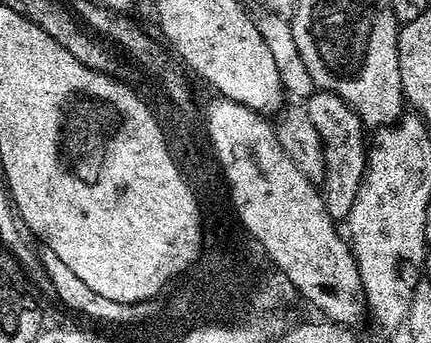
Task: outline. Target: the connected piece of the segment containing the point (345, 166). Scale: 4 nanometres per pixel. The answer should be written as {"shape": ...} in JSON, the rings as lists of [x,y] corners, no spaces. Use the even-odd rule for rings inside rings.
{"shape":[[[314,91],[304,102],[303,108],[315,123],[315,131],[319,131],[321,141],[325,145],[325,182],[323,196],[325,205],[333,220],[341,223],[348,218],[361,182],[365,179],[365,162],[367,160],[367,141],[365,145],[366,126],[362,125],[361,117],[339,95]]]}

